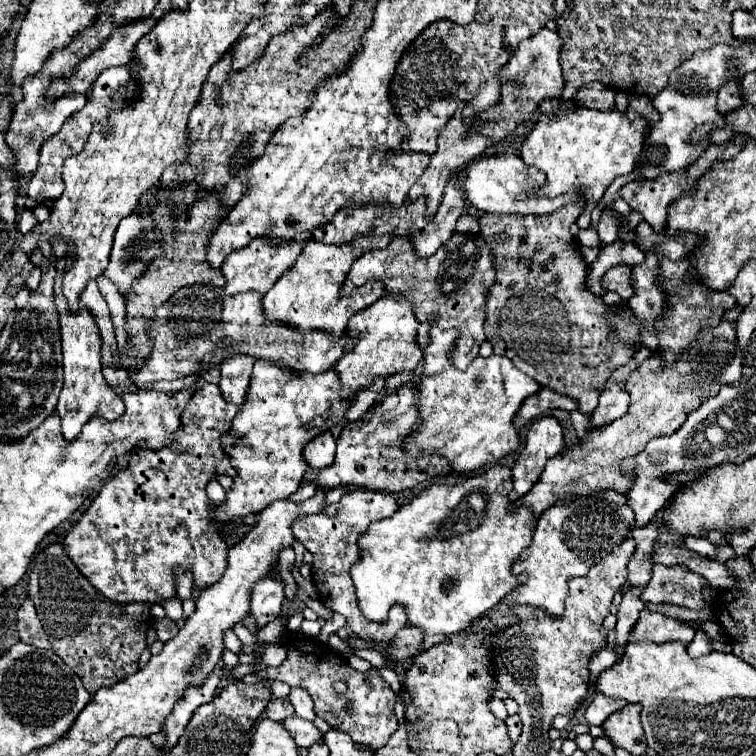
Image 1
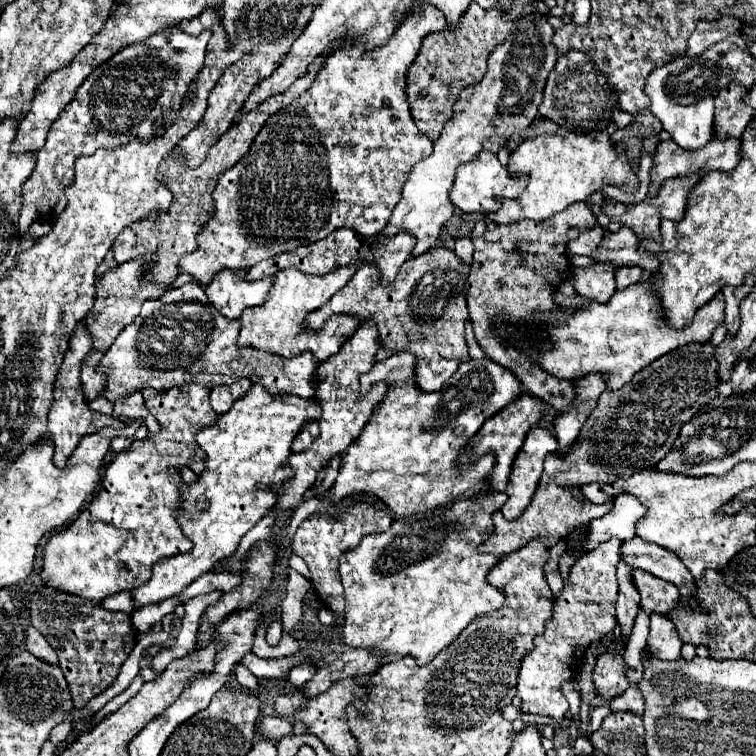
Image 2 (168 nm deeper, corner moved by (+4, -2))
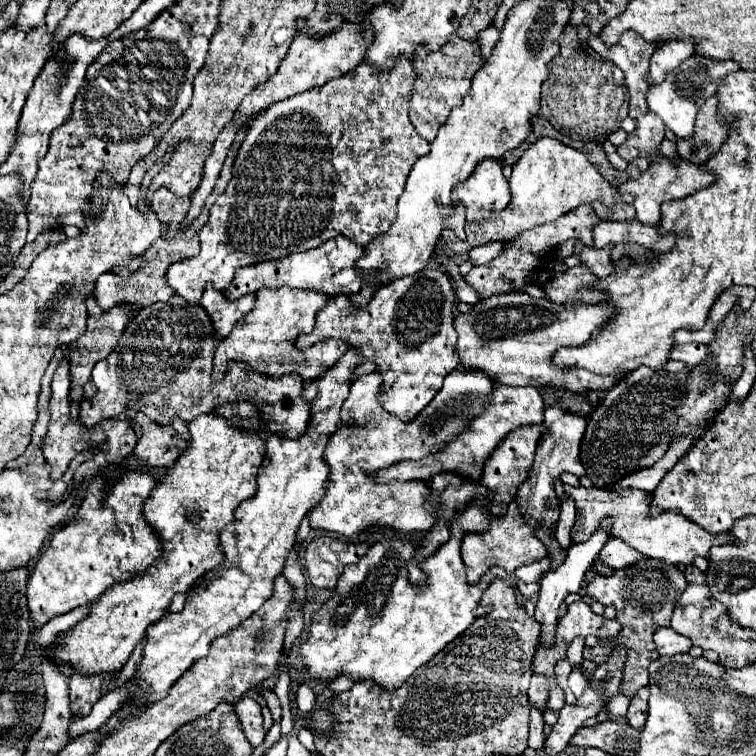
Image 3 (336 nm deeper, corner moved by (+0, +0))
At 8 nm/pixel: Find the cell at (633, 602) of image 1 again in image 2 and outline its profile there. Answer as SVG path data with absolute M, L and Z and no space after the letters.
M616 641L600 655L592 673L596 695L606 701L622 695L630 687L626 679L624 659L622 655L612 655L612 651L616 651Z

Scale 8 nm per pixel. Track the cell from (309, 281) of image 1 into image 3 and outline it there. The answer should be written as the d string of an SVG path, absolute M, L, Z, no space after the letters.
M278 287L278 289L260 289L256 293L256 305L254 309L236 323L236 327L230 331L228 337L218 341L214 351L214 379L222 379L226 373L228 361L244 361L252 369L266 373L270 377L280 377L284 373L296 373L304 377L306 381L320 377L326 369L330 369L346 351L348 345L344 341L326 339L324 343L316 343L310 349L298 349L294 347L294 341L300 333L308 333L314 323L314 315L324 309L328 303L328 295L318 291L302 291L292 287Z

